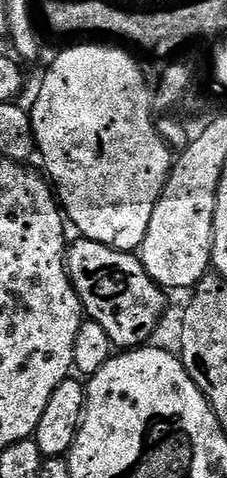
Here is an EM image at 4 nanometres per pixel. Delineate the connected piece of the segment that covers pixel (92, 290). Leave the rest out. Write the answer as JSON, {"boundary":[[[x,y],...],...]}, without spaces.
{"boundary":[[[77,237],[76,243],[67,247],[64,255],[64,263],[68,269],[68,275],[72,281],[72,287],[80,301],[80,308],[91,321],[102,324],[106,336],[110,336],[113,347],[135,348],[143,346],[149,341],[148,338],[160,326],[164,318],[164,309],[168,306],[169,295],[160,289],[160,285],[146,272],[139,257],[127,250],[115,250],[106,244],[98,244],[89,238]]]}

